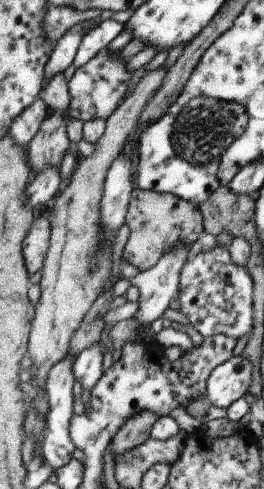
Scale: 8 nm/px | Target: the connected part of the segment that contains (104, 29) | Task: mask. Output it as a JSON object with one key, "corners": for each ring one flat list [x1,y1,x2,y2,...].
{"corners":[[108,19,93,30,90,30,80,45,78,55,76,57,74,66,77,69,88,65,100,53,104,51,120,35,124,29,125,24,116,21,116,19]]}

